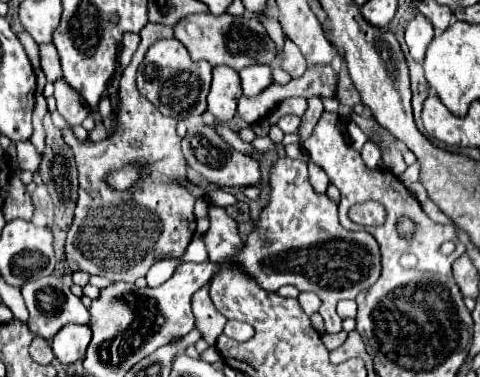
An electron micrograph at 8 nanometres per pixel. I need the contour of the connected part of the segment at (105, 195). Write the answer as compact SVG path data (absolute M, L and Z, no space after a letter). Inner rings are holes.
M147 24L139 36L141 44L119 84L121 106L117 110L115 136L79 144L71 130L63 130L79 170L79 200L65 244L67 262L71 270L83 270L87 274L99 274L95 266L103 266L105 278L131 284L145 276L157 260L181 258L195 234L195 196L181 184L181 180L187 178L187 168L181 154L181 138L175 132L177 120L159 114L155 104L147 102L135 84L137 66L145 58L149 46L161 38L173 38L173 28ZM125 166L139 168L141 176L131 188L117 190L107 182L107 176Z

